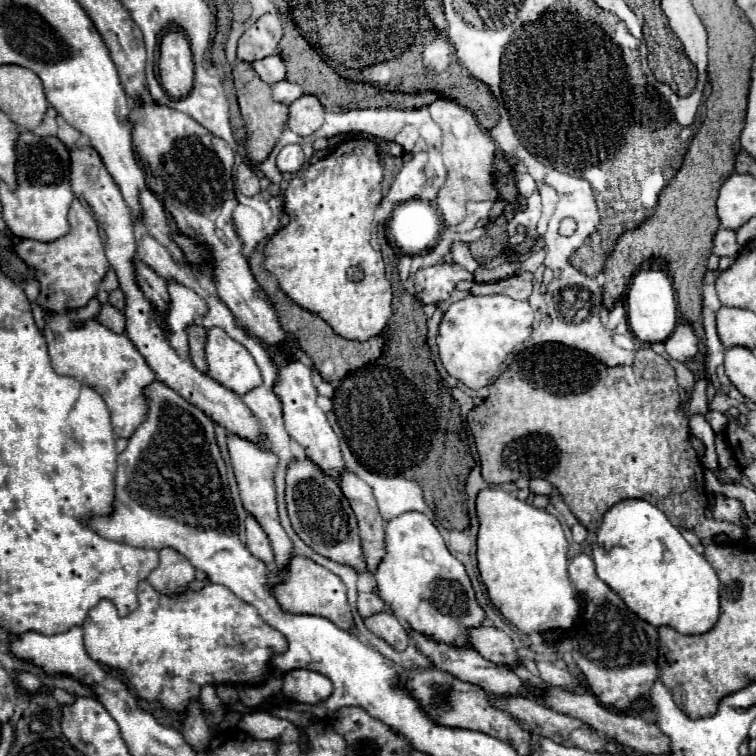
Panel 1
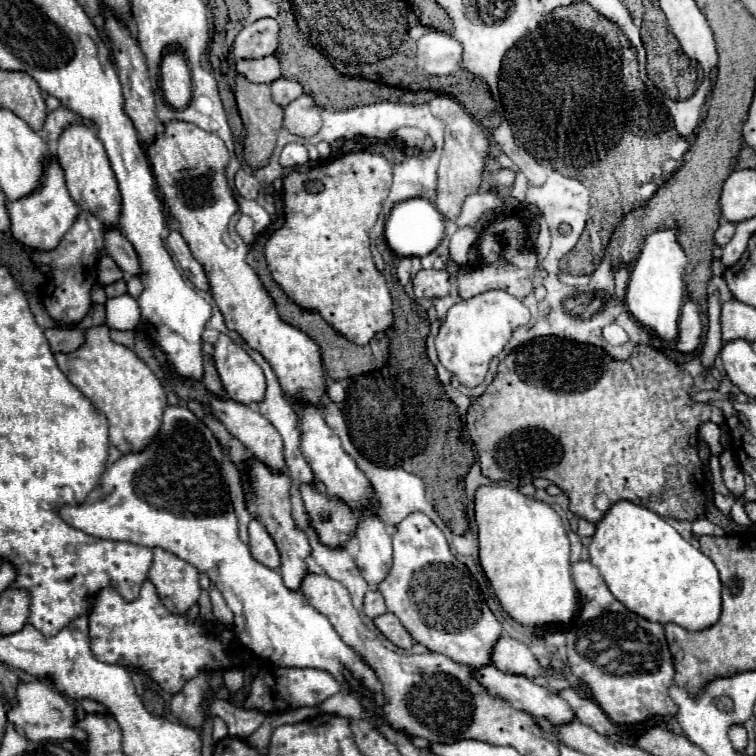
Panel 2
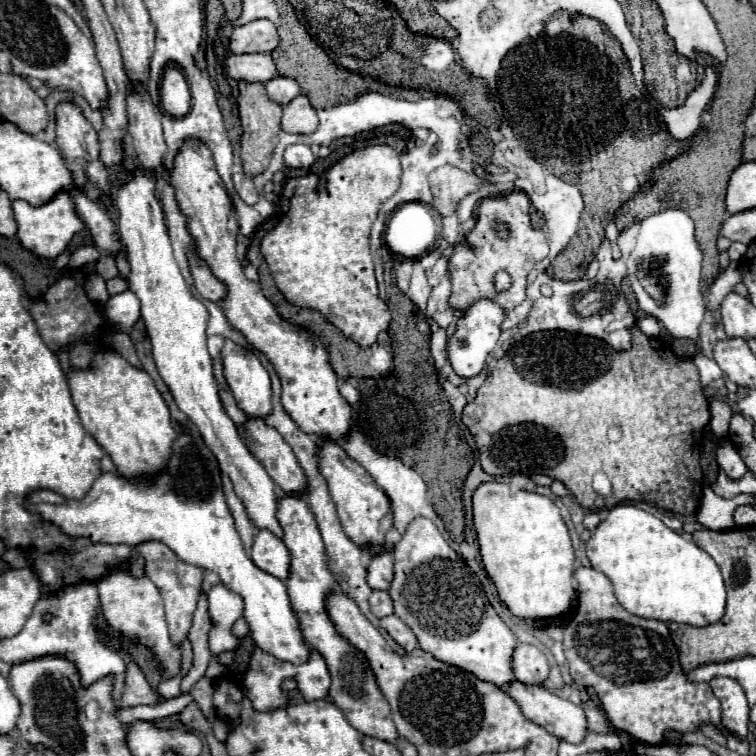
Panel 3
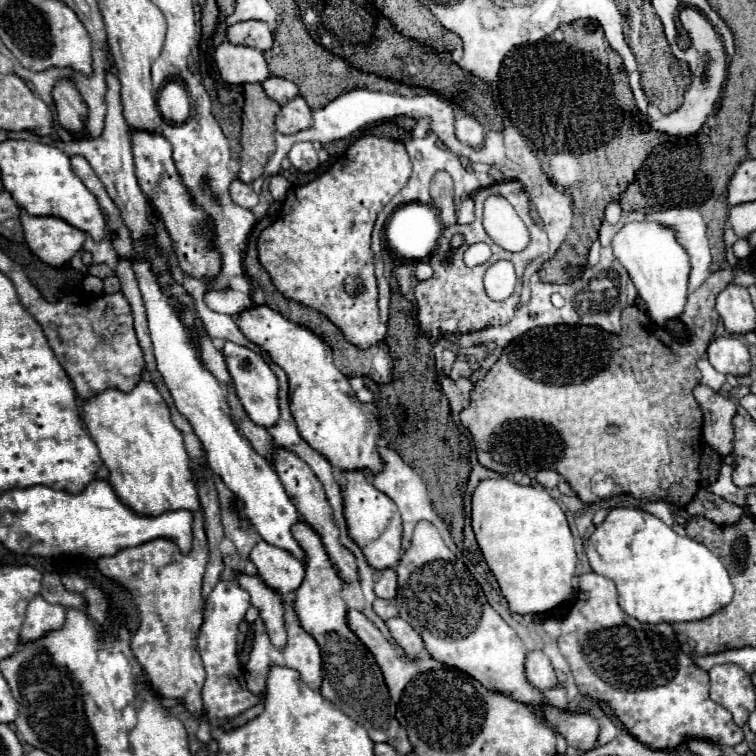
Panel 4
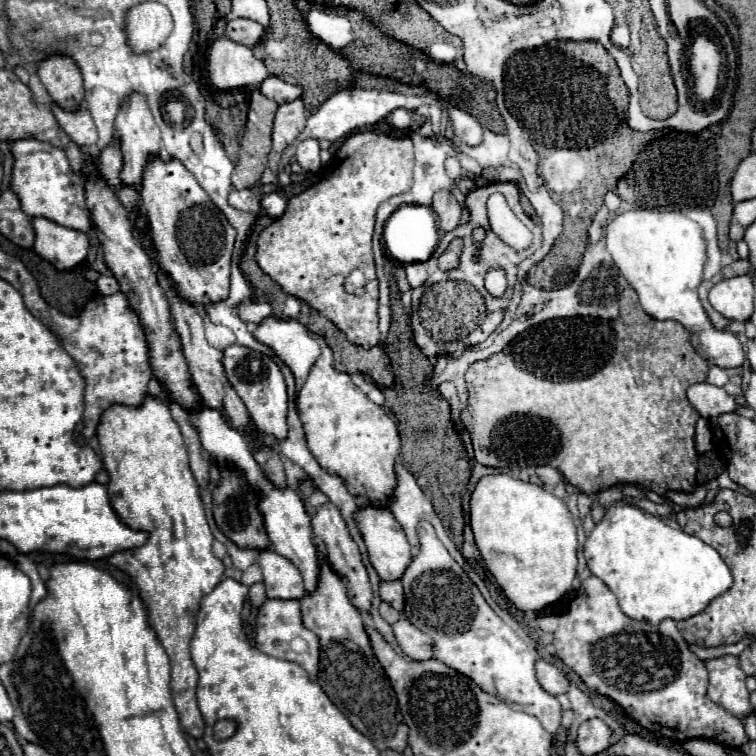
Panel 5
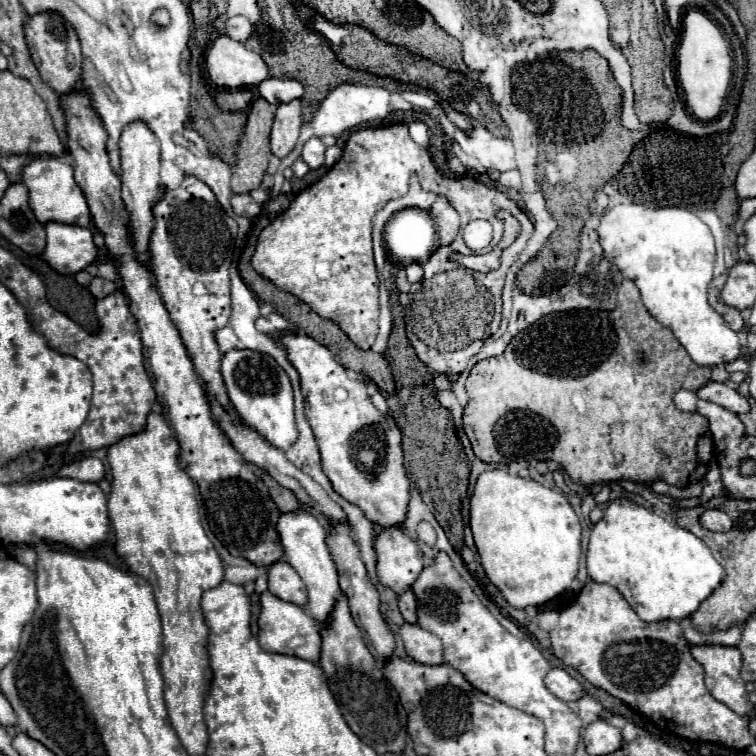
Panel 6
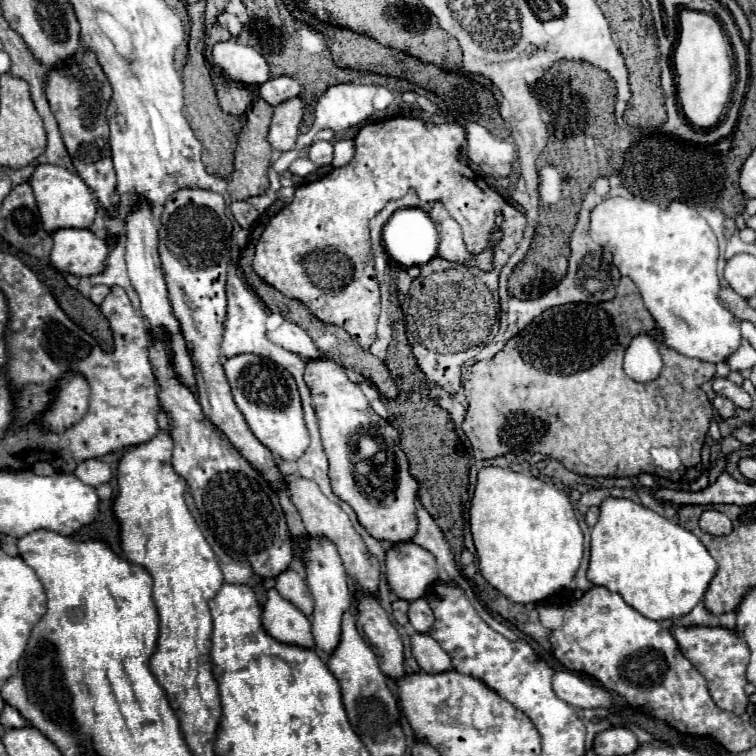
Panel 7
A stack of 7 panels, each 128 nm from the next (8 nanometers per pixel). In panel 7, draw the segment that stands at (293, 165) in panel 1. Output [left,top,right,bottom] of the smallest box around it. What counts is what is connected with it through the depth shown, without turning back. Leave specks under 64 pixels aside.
[308,142,334,166]

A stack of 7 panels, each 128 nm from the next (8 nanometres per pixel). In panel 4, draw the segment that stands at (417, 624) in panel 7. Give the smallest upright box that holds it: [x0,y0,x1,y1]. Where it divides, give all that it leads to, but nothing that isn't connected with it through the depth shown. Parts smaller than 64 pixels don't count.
[374,568,398,600]

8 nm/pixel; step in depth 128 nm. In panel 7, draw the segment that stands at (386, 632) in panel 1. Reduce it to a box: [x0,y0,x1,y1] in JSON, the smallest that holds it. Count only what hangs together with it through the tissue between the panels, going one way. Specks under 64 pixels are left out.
[412,634,452,674]

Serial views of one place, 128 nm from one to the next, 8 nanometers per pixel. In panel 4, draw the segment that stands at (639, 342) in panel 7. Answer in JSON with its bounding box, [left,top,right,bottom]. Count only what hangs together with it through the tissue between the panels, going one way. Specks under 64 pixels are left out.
[612,222,752,376]

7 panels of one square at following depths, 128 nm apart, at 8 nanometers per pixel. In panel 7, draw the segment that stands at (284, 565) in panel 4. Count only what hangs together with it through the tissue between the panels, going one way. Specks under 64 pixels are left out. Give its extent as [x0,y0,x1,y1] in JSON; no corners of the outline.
[276,570,314,618]

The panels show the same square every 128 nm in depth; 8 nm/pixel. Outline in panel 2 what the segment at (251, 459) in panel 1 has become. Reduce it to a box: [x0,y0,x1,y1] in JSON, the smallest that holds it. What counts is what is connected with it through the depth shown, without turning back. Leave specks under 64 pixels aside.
[248,460,312,592]

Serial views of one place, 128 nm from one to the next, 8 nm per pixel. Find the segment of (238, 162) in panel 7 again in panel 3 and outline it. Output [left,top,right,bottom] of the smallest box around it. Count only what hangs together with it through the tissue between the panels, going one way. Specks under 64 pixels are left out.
[238,82,282,178]

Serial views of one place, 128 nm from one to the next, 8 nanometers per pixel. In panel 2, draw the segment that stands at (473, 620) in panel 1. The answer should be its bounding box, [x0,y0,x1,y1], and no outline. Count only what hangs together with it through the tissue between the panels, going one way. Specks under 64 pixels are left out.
[378,512,502,668]

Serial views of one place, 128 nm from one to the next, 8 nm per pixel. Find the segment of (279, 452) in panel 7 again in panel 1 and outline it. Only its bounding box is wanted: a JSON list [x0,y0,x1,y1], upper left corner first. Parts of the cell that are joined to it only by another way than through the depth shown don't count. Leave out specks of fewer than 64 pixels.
[206,328,260,396]

